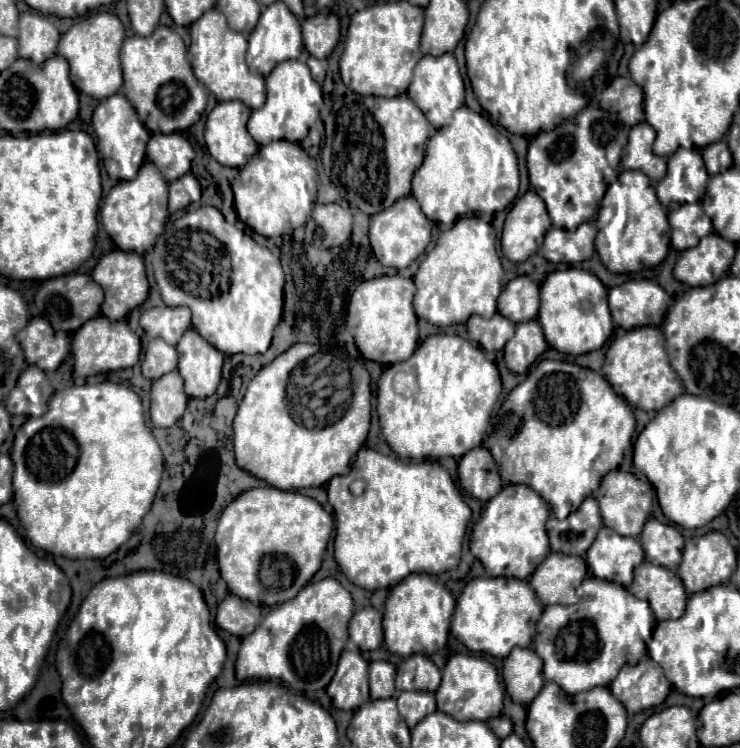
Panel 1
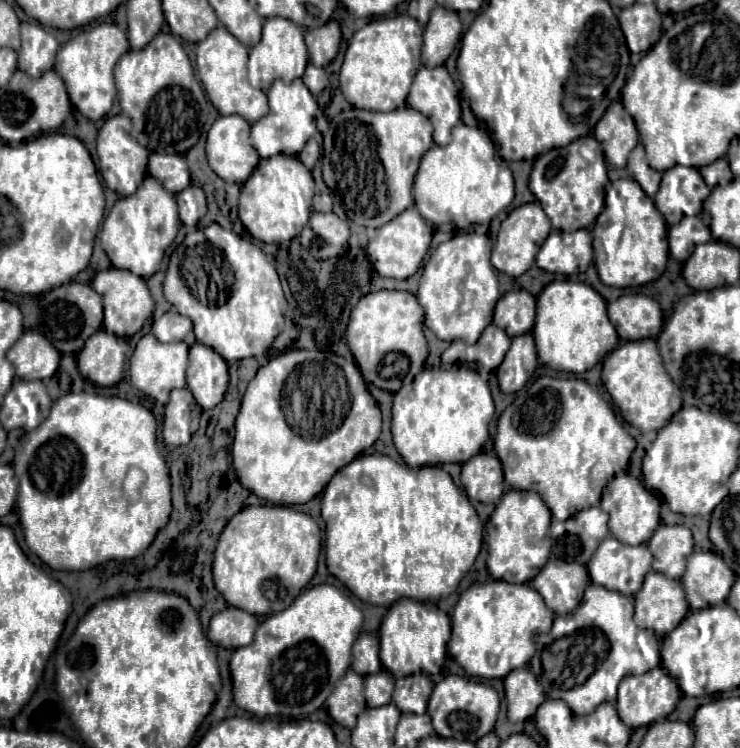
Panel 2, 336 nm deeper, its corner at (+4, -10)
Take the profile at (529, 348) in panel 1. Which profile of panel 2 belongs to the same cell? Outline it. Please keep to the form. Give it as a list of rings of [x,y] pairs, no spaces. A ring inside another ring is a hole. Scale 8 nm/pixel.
[[[531,333],[518,335],[512,339],[510,349],[498,367],[498,383],[502,393],[516,393],[520,391],[526,381],[532,377],[538,365],[536,347]]]

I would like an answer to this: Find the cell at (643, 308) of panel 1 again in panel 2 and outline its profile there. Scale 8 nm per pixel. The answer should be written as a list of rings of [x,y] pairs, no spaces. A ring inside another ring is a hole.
[[[622,295],[608,305],[608,317],[622,341],[658,337],[664,325],[660,305],[646,295]]]

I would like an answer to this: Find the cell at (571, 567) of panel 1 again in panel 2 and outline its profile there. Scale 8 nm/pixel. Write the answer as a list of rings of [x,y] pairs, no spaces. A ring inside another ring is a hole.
[[[562,559],[548,561],[530,581],[544,597],[546,607],[556,615],[566,615],[578,607],[586,583],[590,583],[586,567],[580,563],[564,563]]]

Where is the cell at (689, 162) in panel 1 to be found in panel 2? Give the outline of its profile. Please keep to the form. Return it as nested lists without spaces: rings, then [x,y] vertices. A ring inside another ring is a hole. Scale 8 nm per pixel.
[[[676,165],[664,171],[654,203],[666,223],[676,225],[684,215],[698,215],[708,195],[710,189],[696,167]]]

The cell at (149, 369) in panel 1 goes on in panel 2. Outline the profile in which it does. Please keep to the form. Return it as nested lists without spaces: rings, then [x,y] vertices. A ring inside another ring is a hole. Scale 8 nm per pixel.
[[[152,333],[144,335],[132,357],[130,357],[130,379],[132,385],[142,391],[144,395],[150,395],[158,403],[166,405],[168,395],[172,389],[186,387],[186,367],[188,367],[188,349],[190,345],[186,341],[180,343],[160,343]]]

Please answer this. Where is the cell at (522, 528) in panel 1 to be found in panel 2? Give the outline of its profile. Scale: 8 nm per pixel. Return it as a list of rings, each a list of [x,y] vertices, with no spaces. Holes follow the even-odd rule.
[[[510,489],[504,493],[494,513],[486,523],[488,533],[488,571],[494,579],[506,583],[528,583],[536,577],[536,571],[544,567],[550,555],[548,543],[550,529],[550,509],[542,497],[534,491]]]

